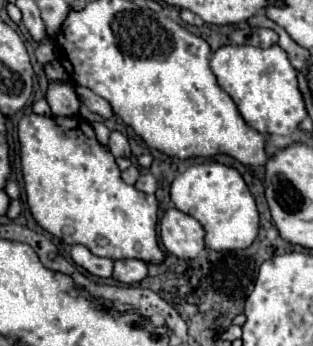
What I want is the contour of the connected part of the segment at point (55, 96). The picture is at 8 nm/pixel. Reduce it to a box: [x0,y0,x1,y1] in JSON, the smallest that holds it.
[46,82,80,116]

